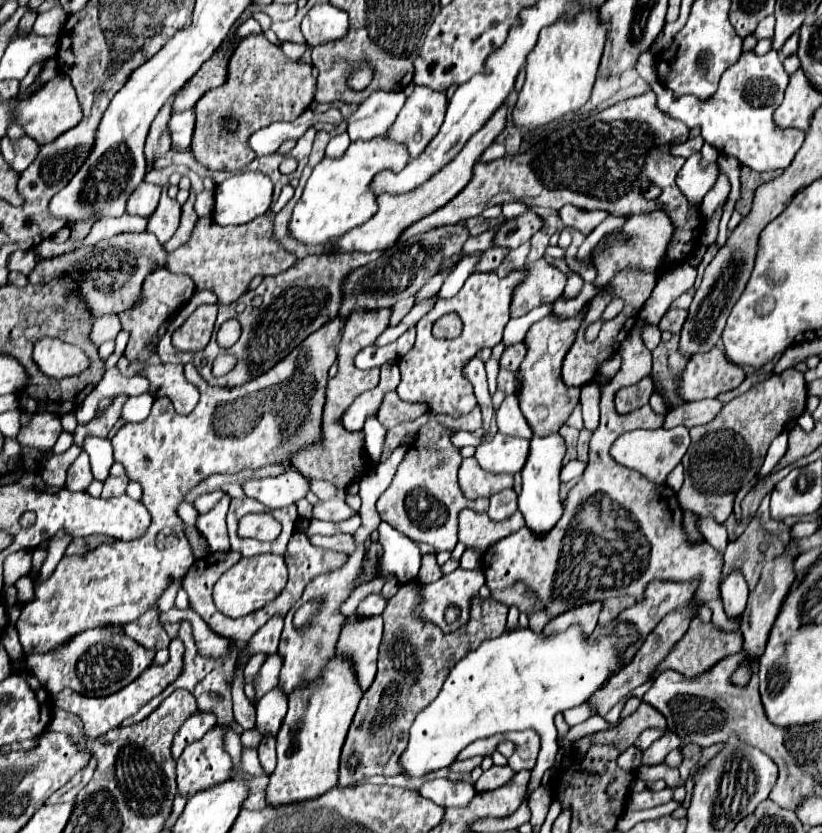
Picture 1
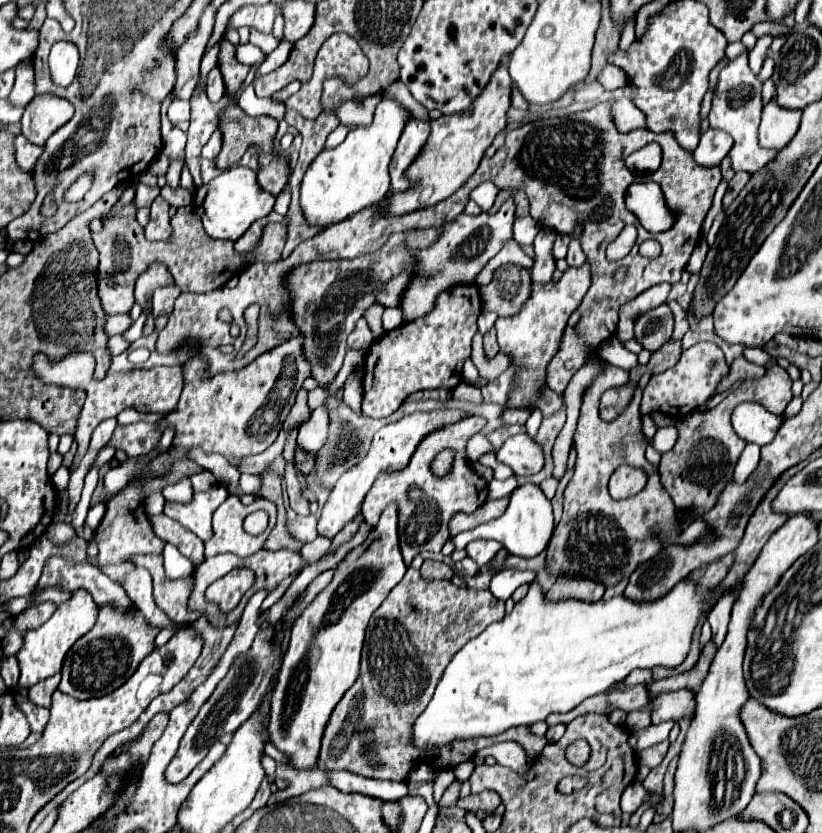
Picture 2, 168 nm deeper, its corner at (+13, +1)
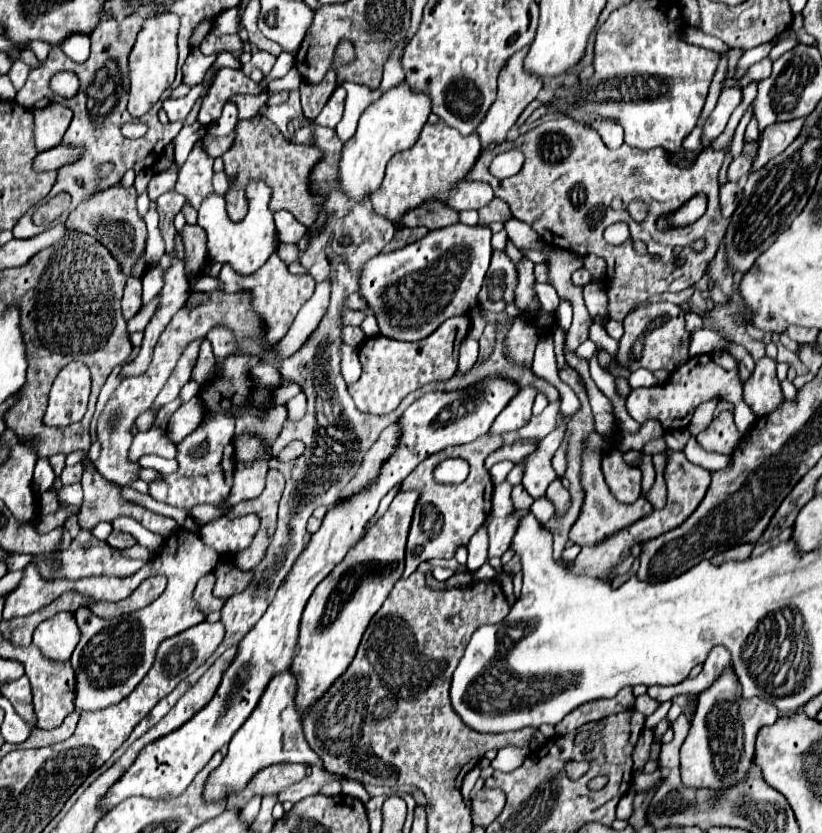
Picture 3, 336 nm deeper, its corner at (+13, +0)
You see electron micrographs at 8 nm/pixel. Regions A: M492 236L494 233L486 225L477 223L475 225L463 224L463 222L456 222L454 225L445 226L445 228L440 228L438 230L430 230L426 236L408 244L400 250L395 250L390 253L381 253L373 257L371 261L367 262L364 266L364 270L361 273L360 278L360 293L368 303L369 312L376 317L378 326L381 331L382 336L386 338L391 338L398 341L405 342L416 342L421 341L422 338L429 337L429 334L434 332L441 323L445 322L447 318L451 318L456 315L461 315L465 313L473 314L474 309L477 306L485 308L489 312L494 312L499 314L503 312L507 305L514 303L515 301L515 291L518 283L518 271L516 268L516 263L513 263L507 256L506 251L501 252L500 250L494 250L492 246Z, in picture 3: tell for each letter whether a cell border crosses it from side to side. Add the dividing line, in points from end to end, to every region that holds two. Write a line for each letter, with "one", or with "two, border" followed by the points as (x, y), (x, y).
A: two, border (494, 250), (476, 296), (475, 303), (477, 305)

